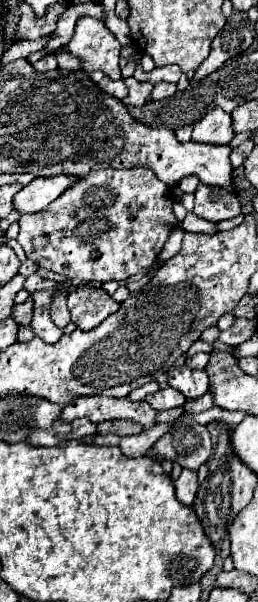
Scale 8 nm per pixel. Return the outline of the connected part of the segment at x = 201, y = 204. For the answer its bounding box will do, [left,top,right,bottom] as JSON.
[194,184,242,222]

